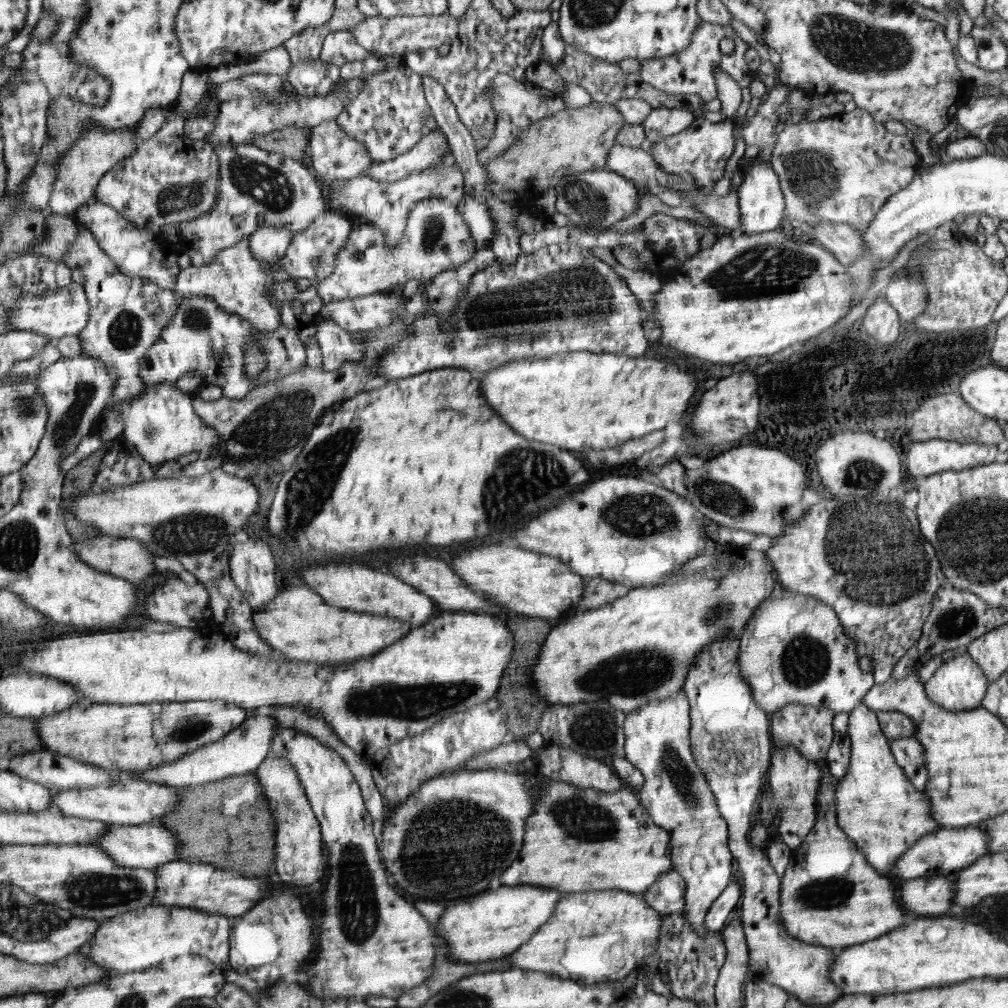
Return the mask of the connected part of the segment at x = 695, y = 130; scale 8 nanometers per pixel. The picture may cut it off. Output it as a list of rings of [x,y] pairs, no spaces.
[[[703,116],[693,118],[688,128],[678,134],[664,137],[652,145],[649,154],[651,158],[662,166],[664,172],[674,174],[682,180],[690,180],[698,186],[712,188],[720,178],[726,174],[726,164],[734,154],[736,138],[734,138],[734,124],[732,120],[722,120],[717,123],[708,122]]]

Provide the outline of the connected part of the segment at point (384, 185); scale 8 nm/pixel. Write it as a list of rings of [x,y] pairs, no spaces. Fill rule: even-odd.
[[[457,164],[452,166],[430,166],[419,172],[410,173],[396,182],[378,182],[372,178],[358,176],[351,179],[332,179],[323,181],[321,187],[326,195],[328,209],[337,212],[339,215],[358,215],[364,216],[375,224],[386,234],[386,244],[388,248],[394,248],[402,238],[404,238],[404,228],[408,222],[410,210],[424,198],[441,197],[449,195],[454,203],[460,203],[464,198],[463,190],[464,176]]]

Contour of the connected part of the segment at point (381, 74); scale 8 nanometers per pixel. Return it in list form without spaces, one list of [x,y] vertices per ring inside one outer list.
[[[404,66],[368,73],[368,84],[363,85],[362,92],[337,116],[336,122],[350,138],[365,143],[373,163],[382,163],[413,148],[427,130],[424,121],[430,110],[421,76]]]

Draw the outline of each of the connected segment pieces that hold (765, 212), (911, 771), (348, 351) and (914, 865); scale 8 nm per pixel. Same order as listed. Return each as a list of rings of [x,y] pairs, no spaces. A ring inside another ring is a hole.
[[[768,162],[751,163],[745,170],[746,174],[736,181],[738,206],[740,208],[740,231],[742,234],[752,235],[769,233],[780,226],[784,216],[783,190],[778,184],[779,175]]]
[[[904,737],[889,741],[890,750],[898,766],[904,770],[906,778],[916,790],[924,790],[926,784],[926,760],[924,760],[924,748],[915,737]]]
[[[318,321],[317,341],[322,351],[324,371],[339,370],[345,362],[359,362],[364,352],[364,344],[356,344],[338,323]]]
[[[977,826],[945,829],[938,827],[936,832],[918,839],[910,850],[898,857],[893,867],[893,875],[901,879],[923,877],[946,877],[954,875],[962,868],[971,866],[980,857],[989,854],[989,839],[986,830]]]

